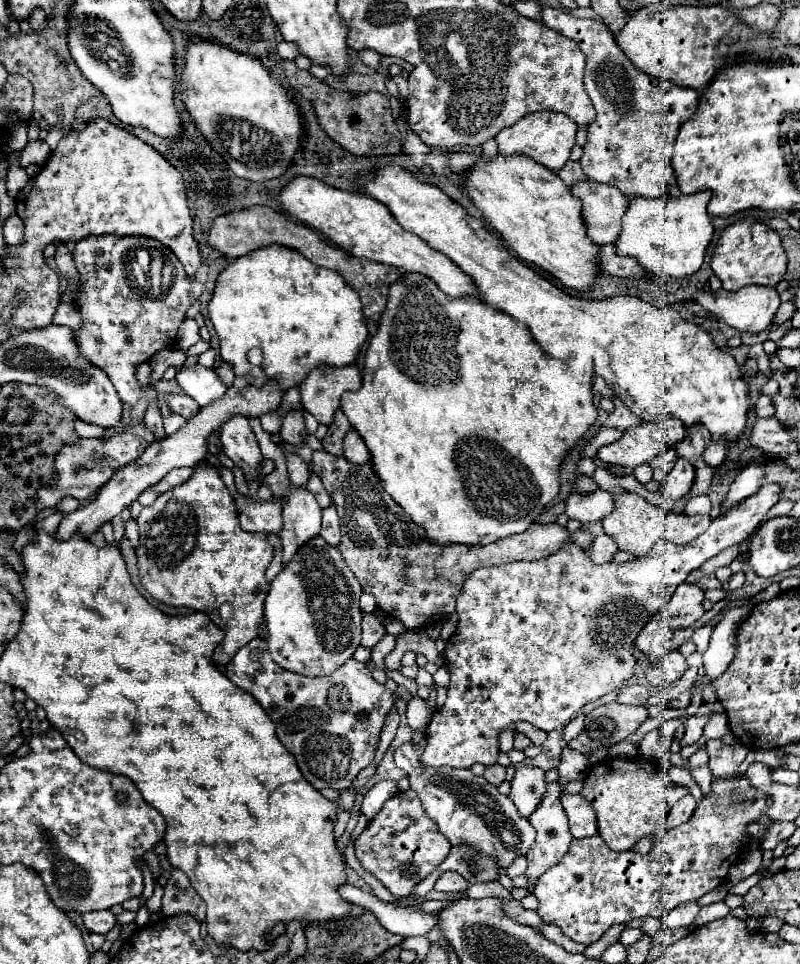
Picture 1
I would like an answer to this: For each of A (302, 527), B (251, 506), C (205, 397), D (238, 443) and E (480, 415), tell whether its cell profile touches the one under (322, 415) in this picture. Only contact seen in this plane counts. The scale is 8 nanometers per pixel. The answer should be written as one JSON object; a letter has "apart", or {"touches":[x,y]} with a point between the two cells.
{"A":"apart","B":"apart","C":"apart","D":"apart","E":{"touches":[350,390]}}

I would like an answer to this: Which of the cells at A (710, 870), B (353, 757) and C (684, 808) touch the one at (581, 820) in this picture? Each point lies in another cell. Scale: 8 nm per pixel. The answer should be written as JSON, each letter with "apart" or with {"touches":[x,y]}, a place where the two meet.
{"A":{"touches":[586,837]},"B":"apart","C":"apart"}

